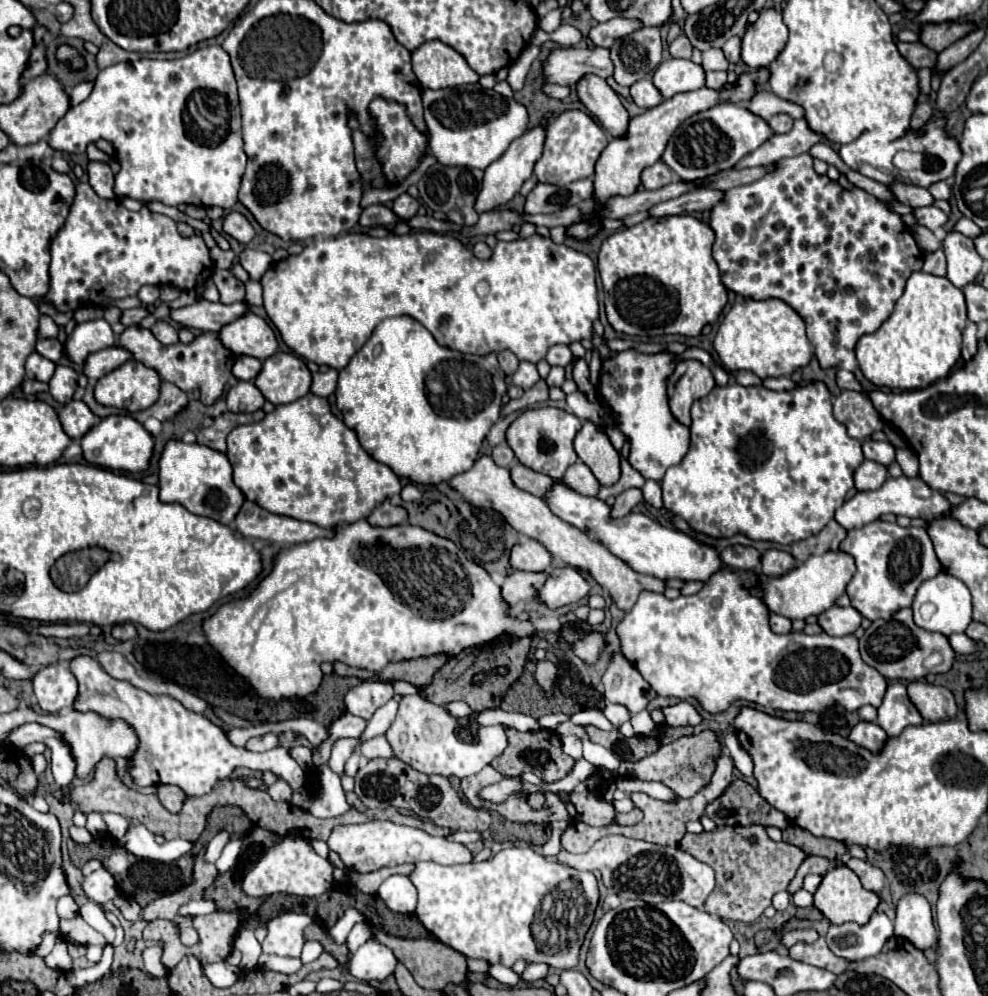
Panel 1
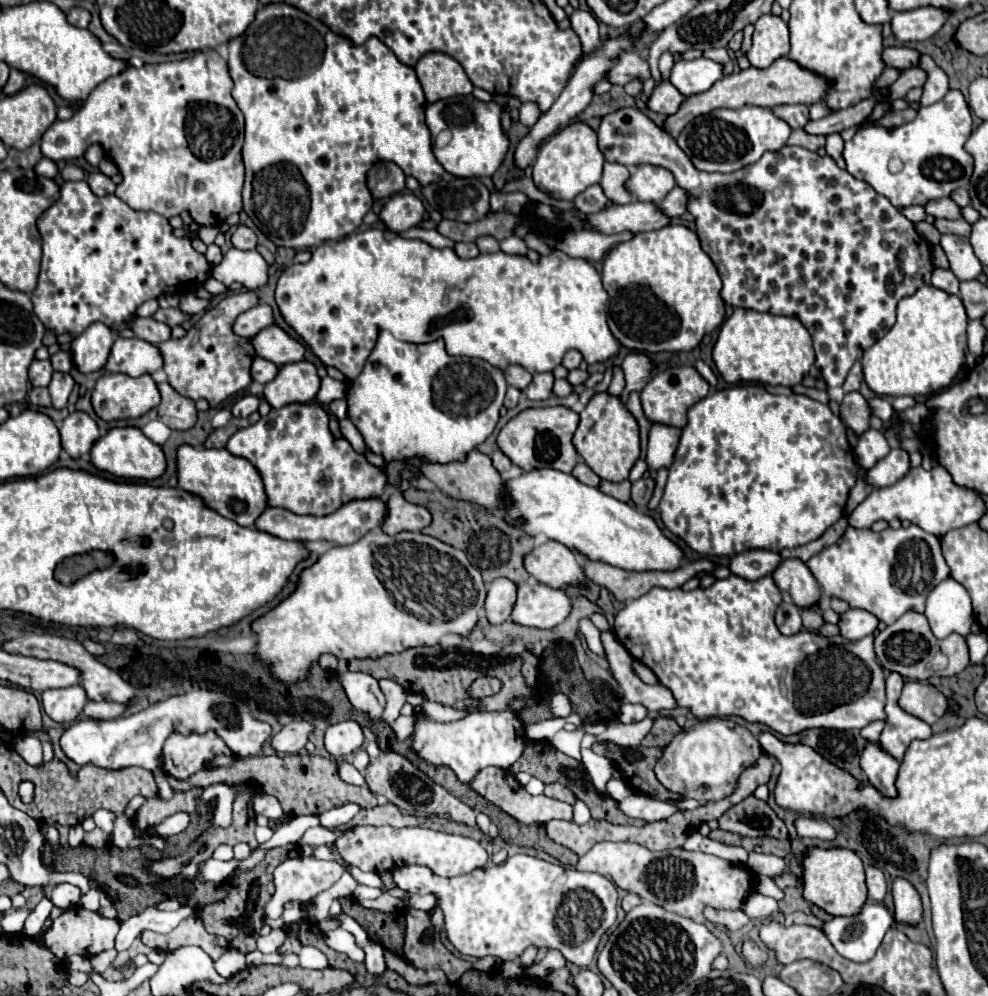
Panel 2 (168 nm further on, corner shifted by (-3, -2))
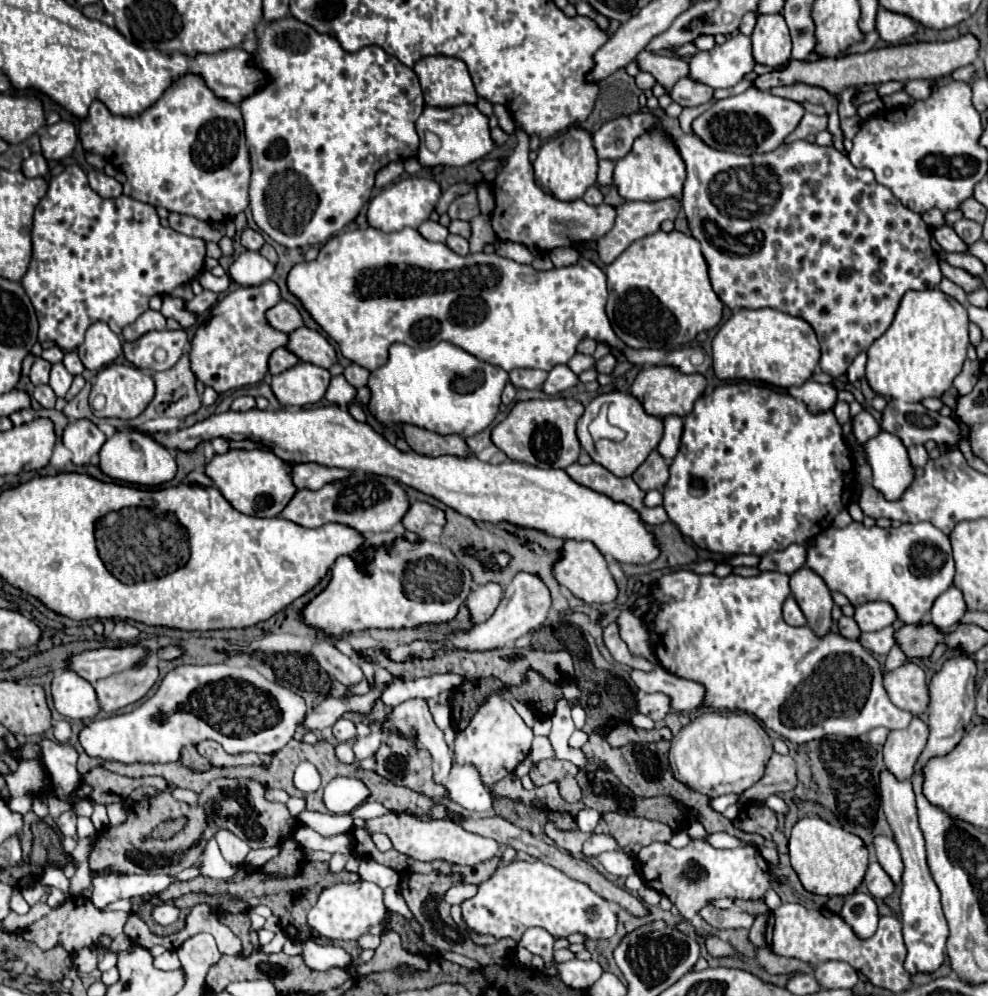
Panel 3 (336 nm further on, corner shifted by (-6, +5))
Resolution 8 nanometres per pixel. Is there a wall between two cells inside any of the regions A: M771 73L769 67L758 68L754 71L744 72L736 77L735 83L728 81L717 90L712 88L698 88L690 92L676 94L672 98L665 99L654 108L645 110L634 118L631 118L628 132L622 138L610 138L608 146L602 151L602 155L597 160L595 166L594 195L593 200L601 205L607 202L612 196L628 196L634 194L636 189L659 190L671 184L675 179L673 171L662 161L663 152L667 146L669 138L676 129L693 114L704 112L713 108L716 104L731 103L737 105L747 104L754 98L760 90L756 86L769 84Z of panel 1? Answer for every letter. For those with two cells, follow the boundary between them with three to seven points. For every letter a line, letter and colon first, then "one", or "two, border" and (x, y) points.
A: two, border (661, 159), (648, 165), (641, 172), (639, 175), (641, 187)

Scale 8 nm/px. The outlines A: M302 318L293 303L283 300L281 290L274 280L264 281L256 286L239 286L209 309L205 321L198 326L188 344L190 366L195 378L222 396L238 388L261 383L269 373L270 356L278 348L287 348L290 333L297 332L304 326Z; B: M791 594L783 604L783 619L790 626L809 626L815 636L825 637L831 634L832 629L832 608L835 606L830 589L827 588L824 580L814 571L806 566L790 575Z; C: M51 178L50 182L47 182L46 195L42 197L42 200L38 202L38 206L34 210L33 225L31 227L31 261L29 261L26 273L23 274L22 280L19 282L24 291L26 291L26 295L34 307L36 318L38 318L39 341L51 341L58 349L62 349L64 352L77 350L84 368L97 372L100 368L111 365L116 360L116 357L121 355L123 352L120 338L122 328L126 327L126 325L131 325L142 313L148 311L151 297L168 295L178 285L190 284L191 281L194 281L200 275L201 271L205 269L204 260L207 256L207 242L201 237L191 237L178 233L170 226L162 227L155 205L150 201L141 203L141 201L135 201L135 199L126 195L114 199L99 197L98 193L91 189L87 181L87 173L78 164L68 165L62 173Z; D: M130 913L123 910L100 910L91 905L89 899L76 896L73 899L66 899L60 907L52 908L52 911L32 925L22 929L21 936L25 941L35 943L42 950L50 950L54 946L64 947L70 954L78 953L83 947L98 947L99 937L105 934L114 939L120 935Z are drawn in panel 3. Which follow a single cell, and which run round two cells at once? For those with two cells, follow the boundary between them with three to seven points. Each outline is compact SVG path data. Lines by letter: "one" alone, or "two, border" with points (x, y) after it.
A: two, border (282, 300), (272, 307), (265, 316), (278, 330), (282, 330), (288, 335)
B: two, border (791, 594), (797, 602), (807, 625)
C: two, border (119, 337), (104, 322), (97, 320), (85, 331), (84, 339), (76, 347), (77, 349)
D: one

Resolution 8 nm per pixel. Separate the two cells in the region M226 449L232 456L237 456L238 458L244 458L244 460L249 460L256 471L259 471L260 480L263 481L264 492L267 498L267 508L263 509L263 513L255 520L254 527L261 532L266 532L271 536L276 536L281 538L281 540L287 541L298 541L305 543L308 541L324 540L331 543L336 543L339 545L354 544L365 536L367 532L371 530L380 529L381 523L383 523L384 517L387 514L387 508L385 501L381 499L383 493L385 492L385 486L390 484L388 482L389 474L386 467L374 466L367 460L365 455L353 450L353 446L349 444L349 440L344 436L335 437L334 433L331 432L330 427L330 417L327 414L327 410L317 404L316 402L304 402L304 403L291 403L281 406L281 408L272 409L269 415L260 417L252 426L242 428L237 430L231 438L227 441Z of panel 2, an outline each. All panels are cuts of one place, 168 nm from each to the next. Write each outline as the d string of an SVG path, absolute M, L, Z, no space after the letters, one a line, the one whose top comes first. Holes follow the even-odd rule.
M314 401L291 403L272 409L269 415L260 417L252 426L237 430L227 441L226 449L232 456L249 460L259 471L268 507L284 508L298 515L331 515L347 502L381 498L385 486L390 484L386 467L374 466L363 453L353 450L347 438L334 436L327 410Z
M381 498L353 500L343 504L333 514L323 517L298 515L288 512L284 508L267 507L263 509L263 513L260 513L260 516L255 520L254 527L261 532L281 538L281 540L298 541L301 543L324 540L339 545L348 545L357 542L367 532L380 529L386 514L386 504Z

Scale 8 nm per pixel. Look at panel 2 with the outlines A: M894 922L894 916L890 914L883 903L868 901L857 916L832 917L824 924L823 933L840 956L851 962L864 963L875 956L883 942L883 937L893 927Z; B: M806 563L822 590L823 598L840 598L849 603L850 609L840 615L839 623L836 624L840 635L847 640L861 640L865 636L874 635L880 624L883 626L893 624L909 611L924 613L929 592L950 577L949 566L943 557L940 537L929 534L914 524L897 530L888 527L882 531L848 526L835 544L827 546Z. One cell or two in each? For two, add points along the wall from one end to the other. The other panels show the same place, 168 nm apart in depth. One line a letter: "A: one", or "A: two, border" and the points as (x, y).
A: one
B: two, border (850, 608), (866, 609), (880, 623)

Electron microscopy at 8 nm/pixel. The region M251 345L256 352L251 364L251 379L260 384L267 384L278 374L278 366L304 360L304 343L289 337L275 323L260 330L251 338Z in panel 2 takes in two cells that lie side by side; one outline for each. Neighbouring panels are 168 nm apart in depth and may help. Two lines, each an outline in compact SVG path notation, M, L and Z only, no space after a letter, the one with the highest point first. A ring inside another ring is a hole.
M275 323L263 328L251 338L251 345L256 355L273 362L277 367L290 362L300 362L306 354L304 343L289 337Z
M256 355L250 368L251 379L252 381L260 382L260 384L267 384L267 382L274 380L278 374L278 370L279 368L276 364Z

